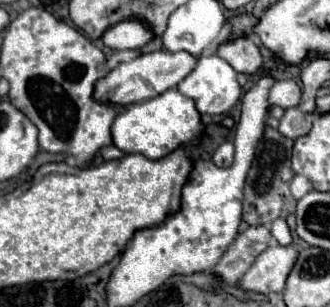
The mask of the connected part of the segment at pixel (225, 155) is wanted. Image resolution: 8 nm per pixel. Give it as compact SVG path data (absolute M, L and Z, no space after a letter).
M227 141L227 143L223 143L223 145L215 151L213 163L215 163L217 167L231 167L233 155L235 155L235 147L233 147L233 143Z

